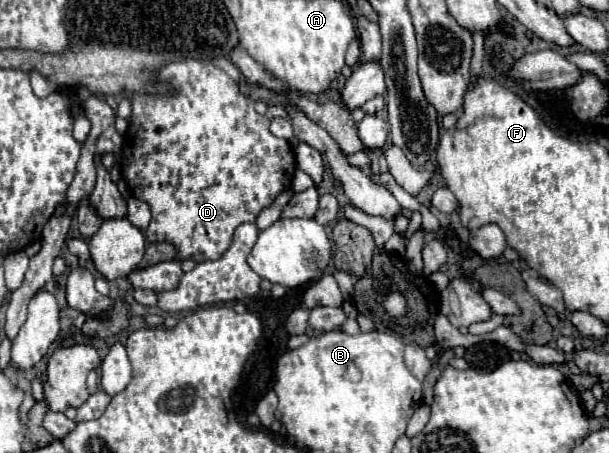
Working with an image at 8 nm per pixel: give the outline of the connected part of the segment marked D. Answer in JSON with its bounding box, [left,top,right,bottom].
[122,59,296,263]

